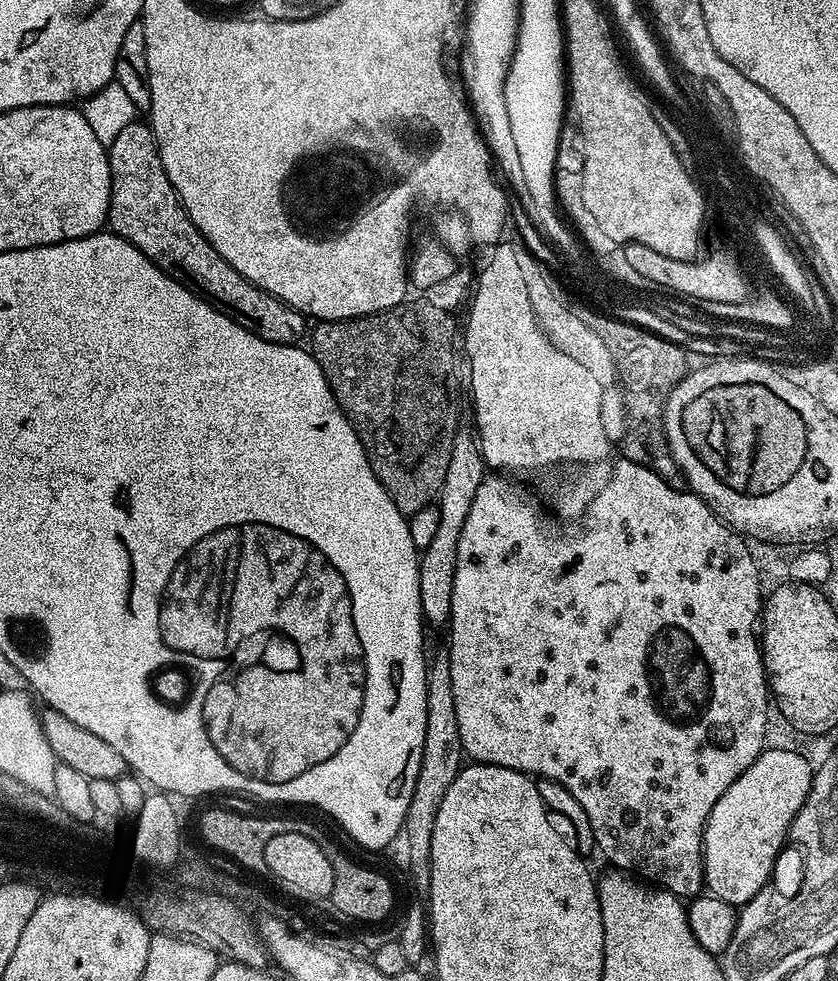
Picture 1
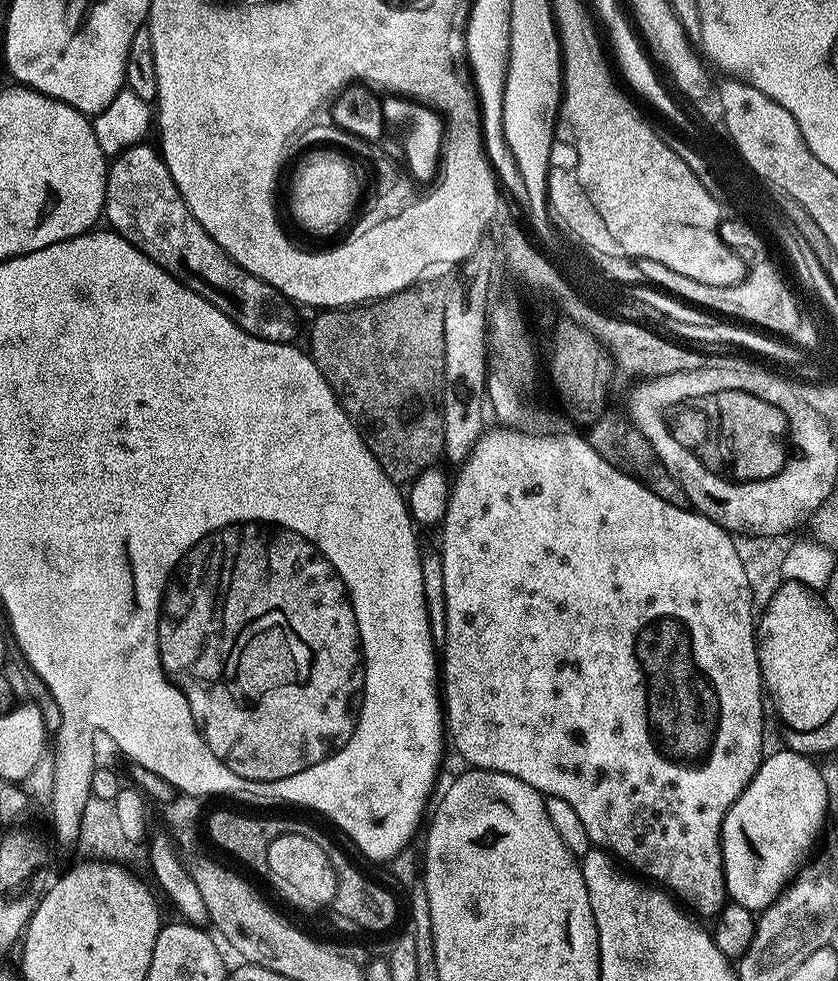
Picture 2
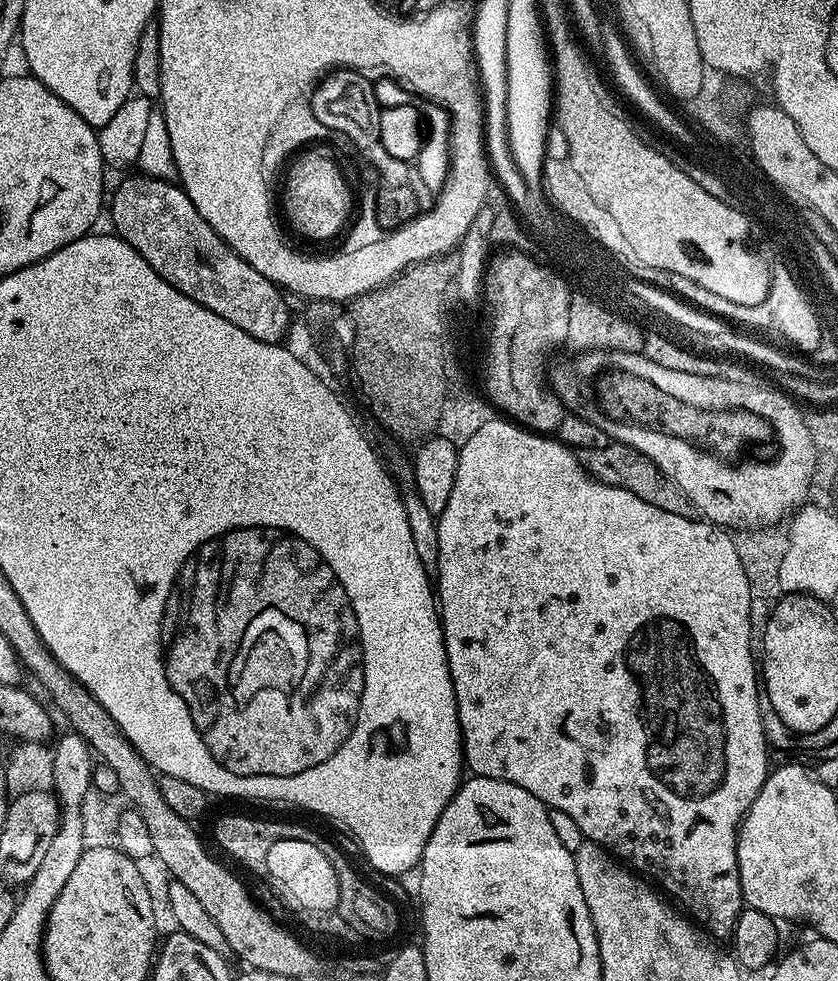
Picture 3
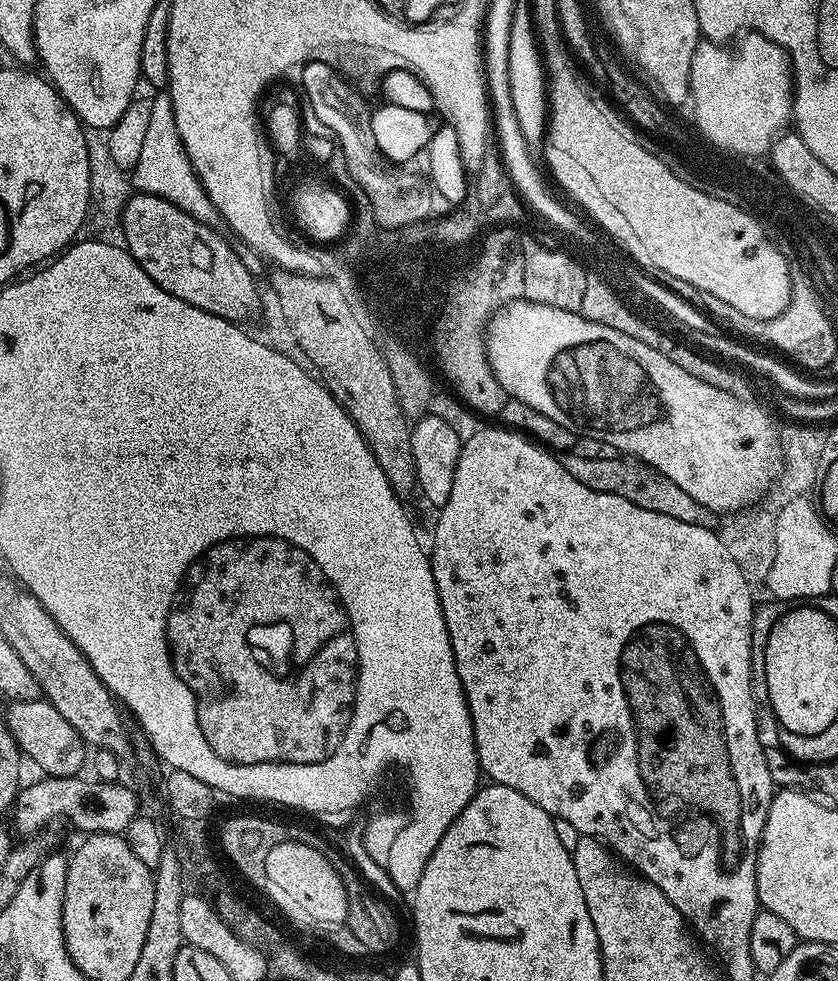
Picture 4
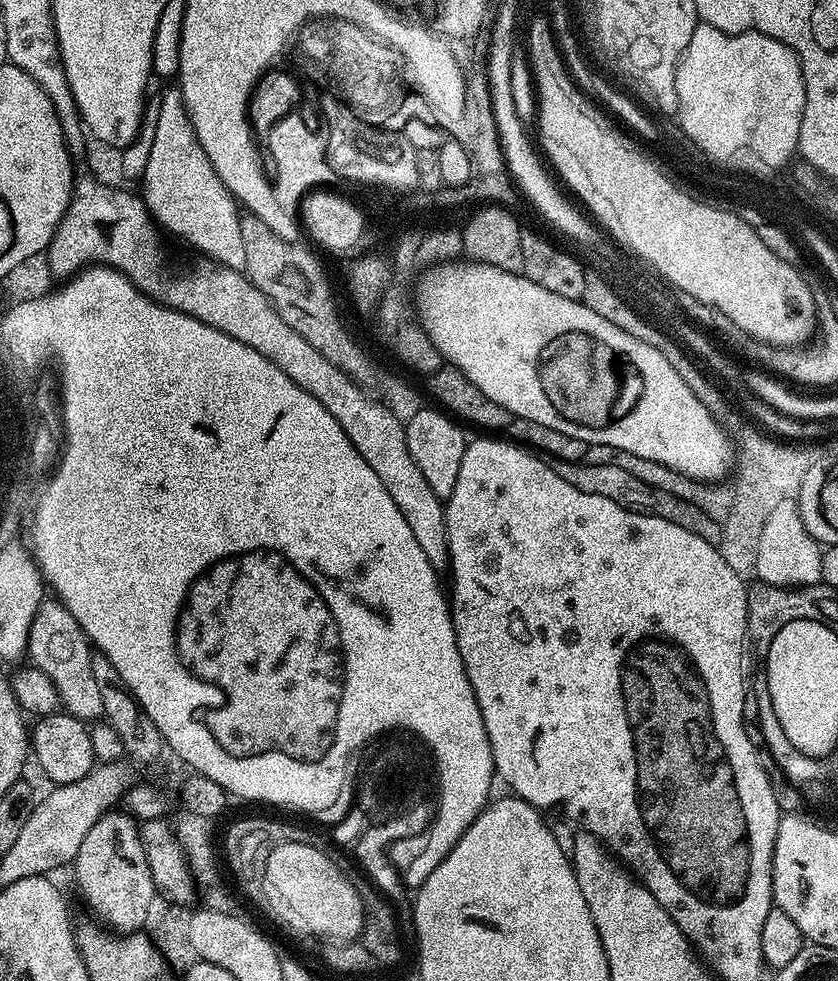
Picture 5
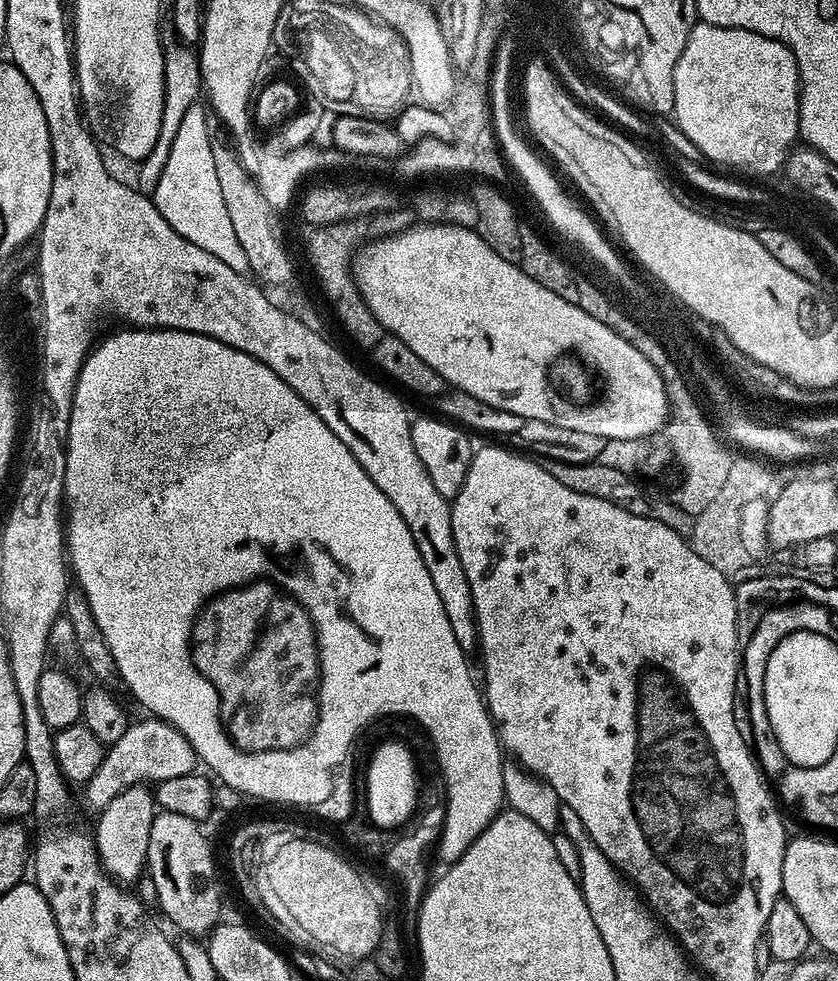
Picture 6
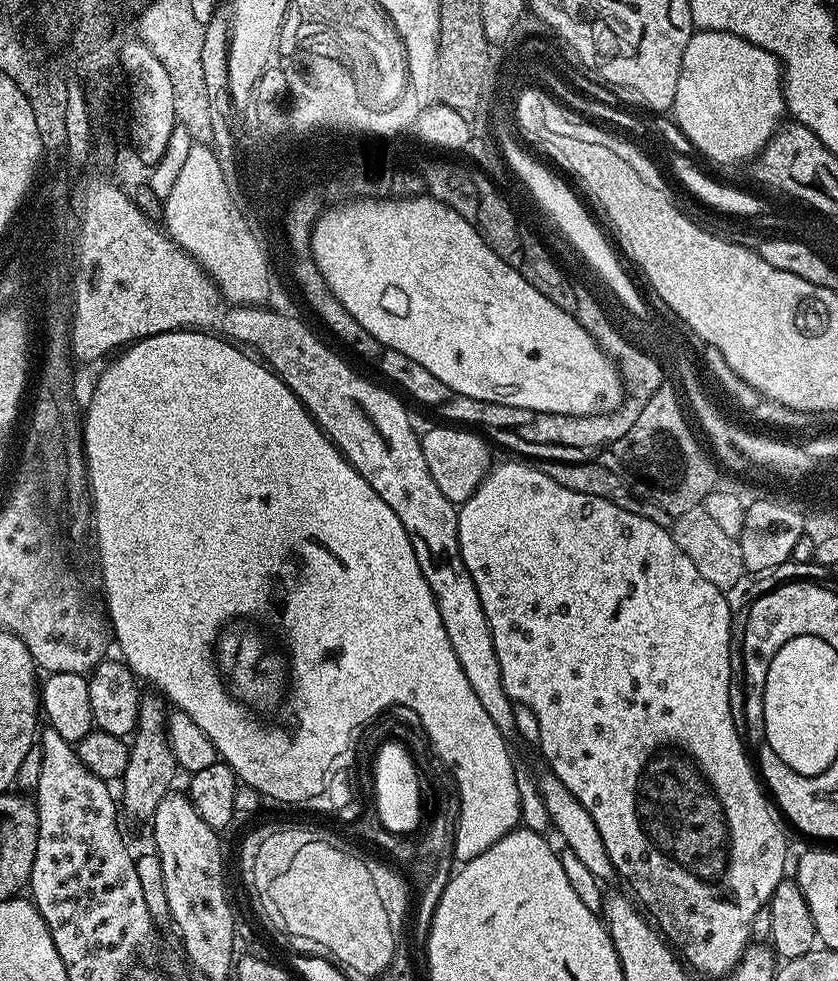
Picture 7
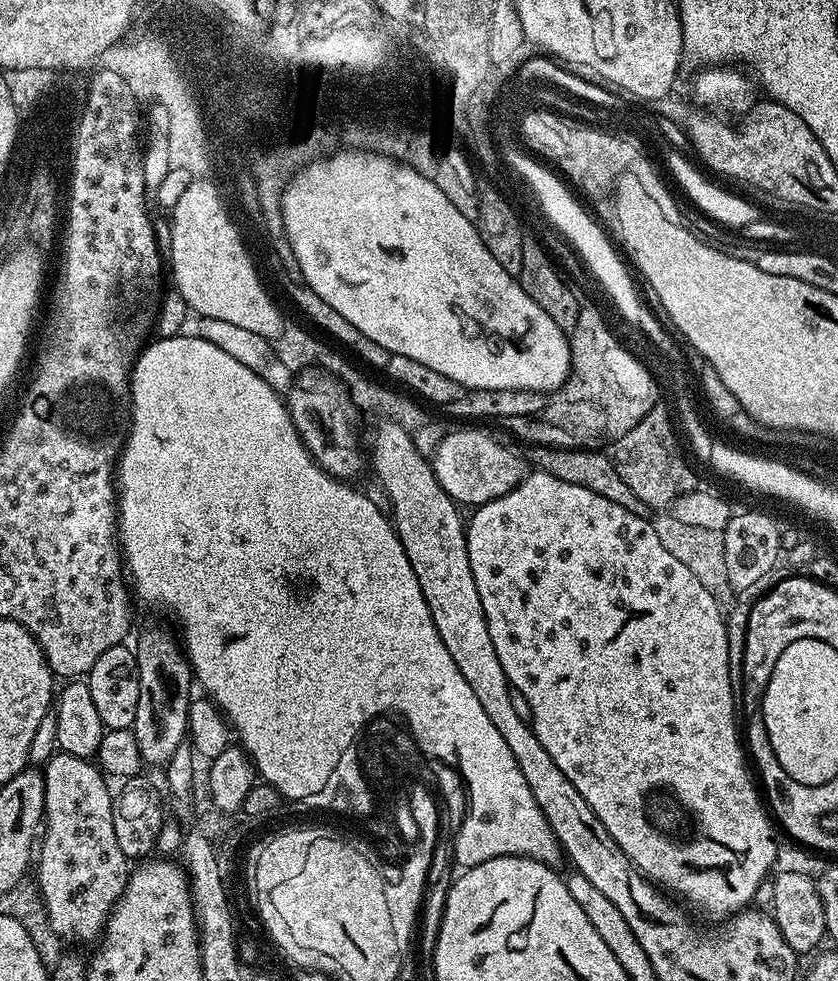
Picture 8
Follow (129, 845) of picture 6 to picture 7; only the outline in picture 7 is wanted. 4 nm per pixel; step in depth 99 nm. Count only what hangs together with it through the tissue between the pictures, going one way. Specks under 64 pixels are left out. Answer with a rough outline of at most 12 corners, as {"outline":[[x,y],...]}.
{"outline":[[159,693],[139,699],[118,804],[151,821],[178,765]]}

